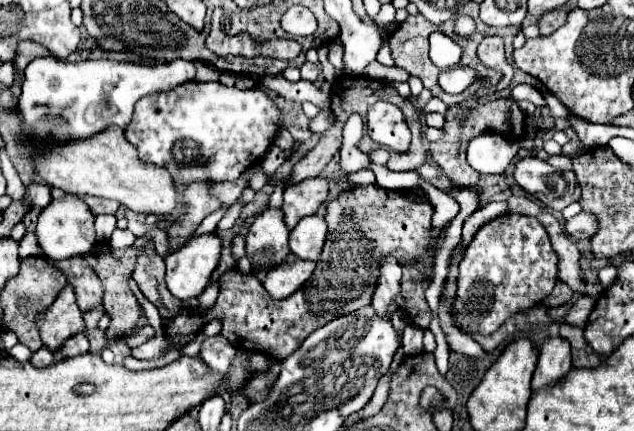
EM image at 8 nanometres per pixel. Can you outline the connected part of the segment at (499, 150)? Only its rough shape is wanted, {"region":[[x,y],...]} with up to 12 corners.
{"region":[[485,132],[469,142],[467,162],[503,174],[517,140]]}

